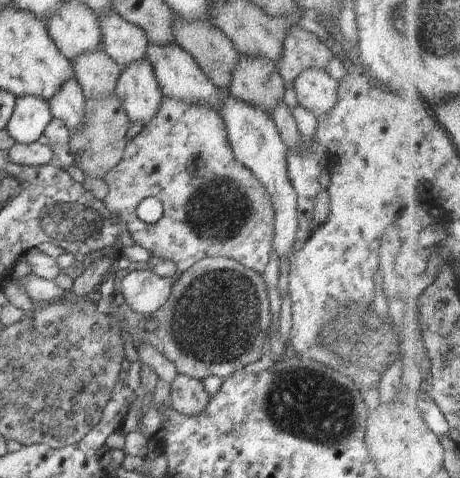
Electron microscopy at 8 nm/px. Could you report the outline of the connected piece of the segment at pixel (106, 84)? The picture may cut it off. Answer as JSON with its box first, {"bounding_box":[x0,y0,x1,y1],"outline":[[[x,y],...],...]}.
{"bounding_box":[72,50,122,100],"outline":[[[103,50],[84,52],[72,60],[74,76],[87,100],[115,96],[122,67]]]}

